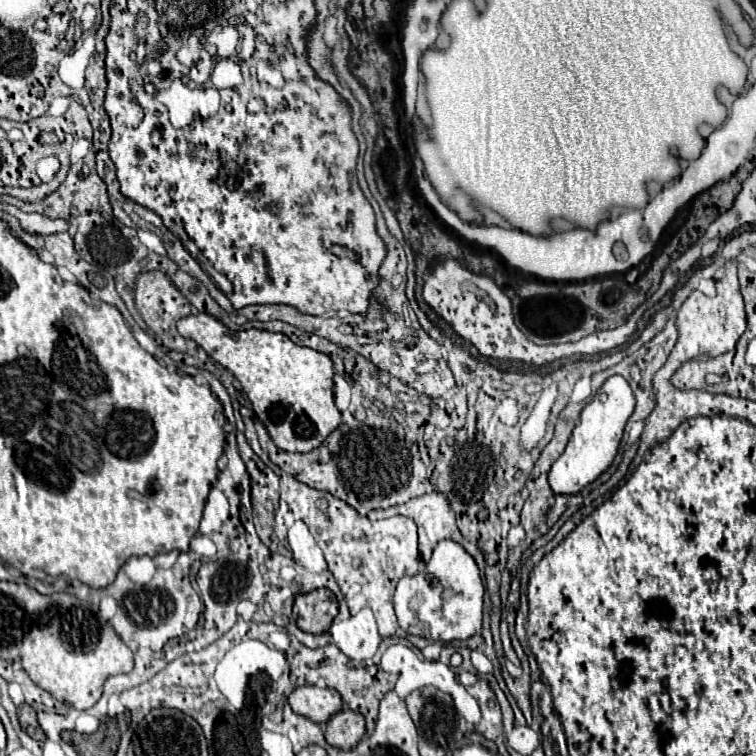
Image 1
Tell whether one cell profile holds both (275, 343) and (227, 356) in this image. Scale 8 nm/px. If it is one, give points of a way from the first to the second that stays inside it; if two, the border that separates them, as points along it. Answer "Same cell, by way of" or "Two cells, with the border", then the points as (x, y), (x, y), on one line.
Same cell, by way of (275, 352), (251, 345)

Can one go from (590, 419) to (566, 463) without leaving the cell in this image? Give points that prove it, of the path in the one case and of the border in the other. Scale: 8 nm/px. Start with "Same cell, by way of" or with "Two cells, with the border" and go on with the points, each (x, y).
Same cell, by way of (584, 454)

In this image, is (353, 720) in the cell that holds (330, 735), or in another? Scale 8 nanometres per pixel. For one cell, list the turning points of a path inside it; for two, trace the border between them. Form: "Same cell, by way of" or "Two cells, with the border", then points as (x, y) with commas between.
Same cell, by way of (336, 726), (346, 716)

